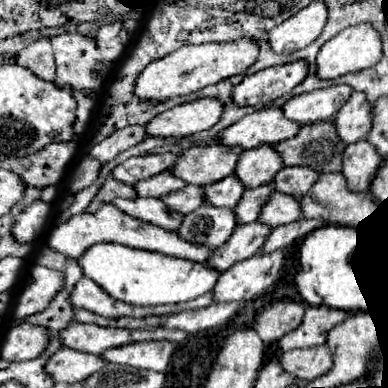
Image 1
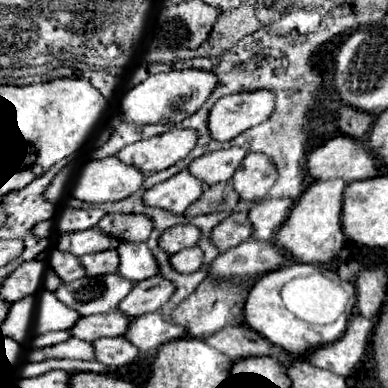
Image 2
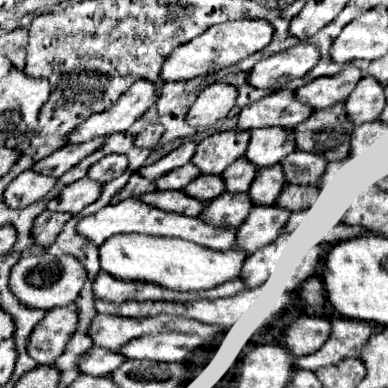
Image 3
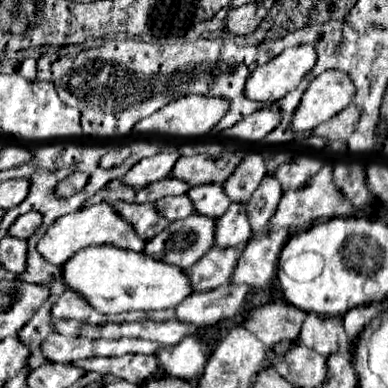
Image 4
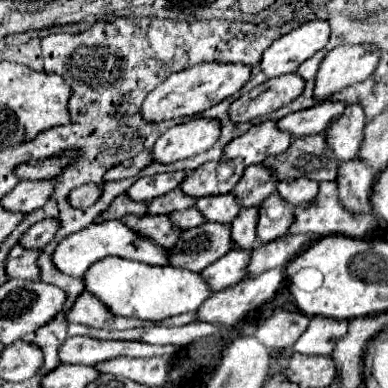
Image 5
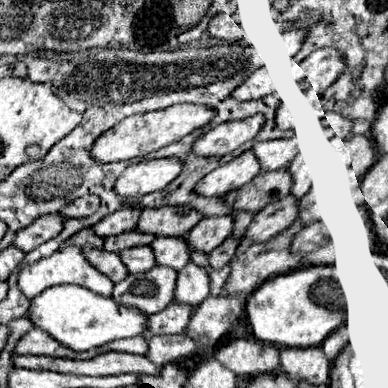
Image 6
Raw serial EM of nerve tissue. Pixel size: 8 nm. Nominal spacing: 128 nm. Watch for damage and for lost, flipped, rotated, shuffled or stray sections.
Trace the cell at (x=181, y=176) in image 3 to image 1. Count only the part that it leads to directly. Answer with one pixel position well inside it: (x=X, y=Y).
(x=166, y=184)

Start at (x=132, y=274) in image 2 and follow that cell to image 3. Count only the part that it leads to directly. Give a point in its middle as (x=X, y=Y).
(x=243, y=173)

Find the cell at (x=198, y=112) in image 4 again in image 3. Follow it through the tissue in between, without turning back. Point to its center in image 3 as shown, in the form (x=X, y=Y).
(x=224, y=45)

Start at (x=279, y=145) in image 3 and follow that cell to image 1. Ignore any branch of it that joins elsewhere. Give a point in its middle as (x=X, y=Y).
(x=258, y=168)

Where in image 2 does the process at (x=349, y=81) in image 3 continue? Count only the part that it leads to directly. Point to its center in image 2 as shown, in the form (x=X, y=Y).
(x=219, y=168)

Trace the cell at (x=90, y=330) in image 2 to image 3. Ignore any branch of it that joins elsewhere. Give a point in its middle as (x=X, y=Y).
(x=263, y=227)

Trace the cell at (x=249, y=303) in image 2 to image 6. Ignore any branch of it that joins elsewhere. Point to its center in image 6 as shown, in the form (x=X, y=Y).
(x=299, y=310)

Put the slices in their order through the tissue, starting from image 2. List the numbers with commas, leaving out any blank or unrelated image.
2, 6, 4, 5, 1, 3

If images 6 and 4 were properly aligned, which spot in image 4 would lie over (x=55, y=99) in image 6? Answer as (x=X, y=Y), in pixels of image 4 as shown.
(x=66, y=100)

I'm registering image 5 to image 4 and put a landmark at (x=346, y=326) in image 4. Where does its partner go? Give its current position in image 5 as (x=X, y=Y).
(x=345, y=331)

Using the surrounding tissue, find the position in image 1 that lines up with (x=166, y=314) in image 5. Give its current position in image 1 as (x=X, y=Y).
(x=154, y=308)

